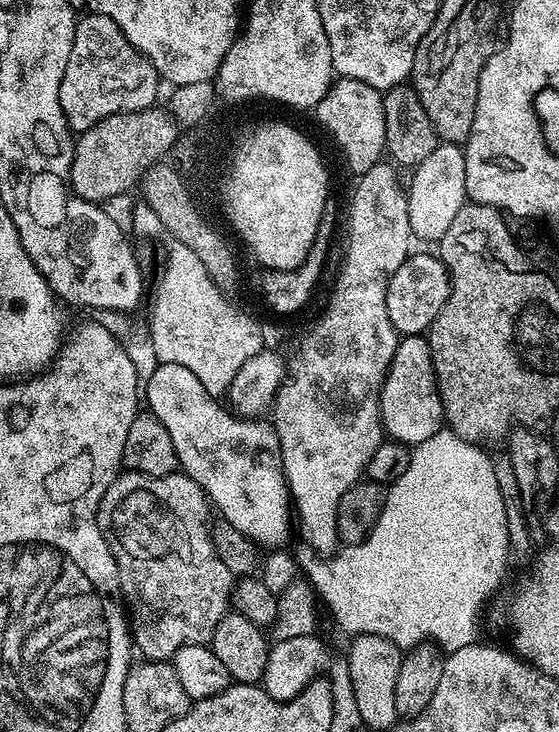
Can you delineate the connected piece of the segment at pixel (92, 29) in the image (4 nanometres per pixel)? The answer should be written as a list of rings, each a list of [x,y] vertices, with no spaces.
[[[97,12],[87,15],[81,15],[77,19],[74,46],[70,50],[70,62],[66,62],[66,74],[62,74],[60,87],[60,105],[64,117],[68,119],[68,127],[76,134],[85,132],[98,121],[110,118],[119,112],[141,112],[144,108],[153,107],[157,103],[156,91],[162,87],[162,81],[156,75],[152,63],[129,42],[126,34],[122,34],[114,18],[106,18]]]

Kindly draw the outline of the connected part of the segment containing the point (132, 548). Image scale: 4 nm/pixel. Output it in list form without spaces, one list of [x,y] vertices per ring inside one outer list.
[[[121,471],[102,494],[98,506],[98,526],[120,575],[120,594],[130,621],[134,648],[145,661],[168,662],[182,646],[208,644],[218,622],[228,615],[232,603],[234,577],[218,558],[210,531],[210,501],[198,482],[188,475],[147,476],[141,472]]]

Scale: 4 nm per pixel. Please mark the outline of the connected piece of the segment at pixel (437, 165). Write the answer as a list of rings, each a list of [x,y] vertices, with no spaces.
[[[440,142],[433,153],[415,167],[411,176],[412,185],[407,185],[406,191],[412,235],[417,241],[438,242],[446,230],[450,230],[450,222],[454,222],[458,210],[462,210],[466,203],[466,158],[463,147]]]

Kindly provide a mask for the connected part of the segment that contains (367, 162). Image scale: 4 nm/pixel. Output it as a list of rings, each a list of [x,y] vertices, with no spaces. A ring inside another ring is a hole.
[[[337,79],[316,105],[314,115],[320,119],[321,126],[336,139],[350,171],[363,174],[381,163],[386,152],[386,119],[381,89],[366,86],[366,82]]]

